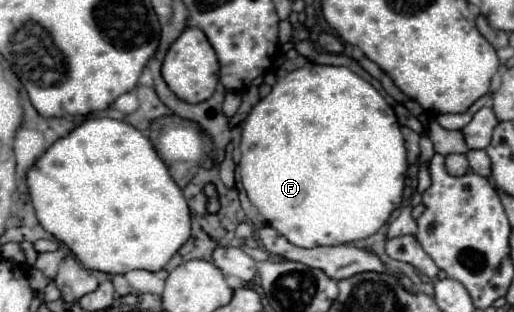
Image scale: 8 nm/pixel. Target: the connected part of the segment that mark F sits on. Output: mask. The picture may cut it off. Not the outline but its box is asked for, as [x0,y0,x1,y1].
[240,63,406,248]

